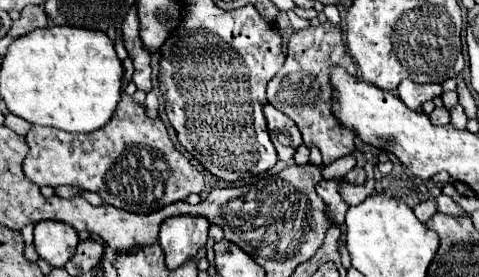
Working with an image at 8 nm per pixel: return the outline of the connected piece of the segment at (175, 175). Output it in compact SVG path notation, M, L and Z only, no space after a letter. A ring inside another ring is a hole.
M122 92L120 106L116 106L112 122L104 124L100 130L94 130L90 134L70 134L48 126L32 126L32 130L26 134L26 142L30 150L28 156L24 158L22 168L26 178L30 178L30 182L34 182L36 186L52 186L52 188L62 184L80 186L88 192L100 194L108 204L128 212L148 214L172 202L186 200L188 194L192 192L200 194L204 190L204 176L190 164L186 156L182 156L180 150L176 150L162 120L148 118L144 114L144 106L136 104L132 96L128 96L126 92Z

